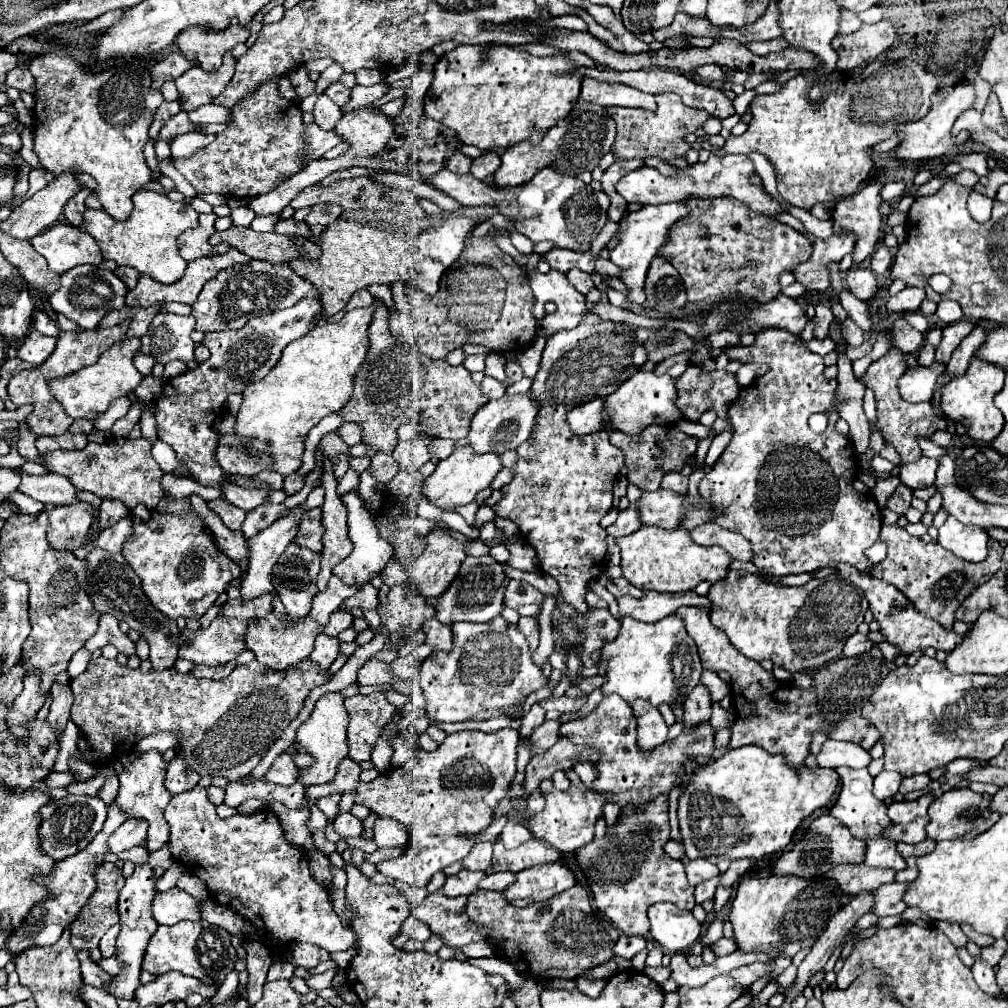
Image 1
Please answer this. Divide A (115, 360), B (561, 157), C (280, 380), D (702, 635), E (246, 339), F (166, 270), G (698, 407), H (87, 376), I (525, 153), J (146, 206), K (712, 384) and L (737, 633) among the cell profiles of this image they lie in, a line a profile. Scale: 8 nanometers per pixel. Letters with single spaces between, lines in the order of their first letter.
A H
B I
C
D
E
F J
G K
L

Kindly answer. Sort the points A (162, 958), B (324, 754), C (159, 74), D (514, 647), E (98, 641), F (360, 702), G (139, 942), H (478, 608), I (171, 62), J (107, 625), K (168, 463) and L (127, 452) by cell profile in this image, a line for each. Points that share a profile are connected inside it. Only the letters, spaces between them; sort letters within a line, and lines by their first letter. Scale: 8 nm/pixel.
A
B
C I
D
E J
F
G
H
K
L

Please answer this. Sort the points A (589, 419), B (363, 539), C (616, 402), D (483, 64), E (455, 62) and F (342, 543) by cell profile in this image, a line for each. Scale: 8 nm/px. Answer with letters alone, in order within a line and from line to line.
A
B
C
D E
F

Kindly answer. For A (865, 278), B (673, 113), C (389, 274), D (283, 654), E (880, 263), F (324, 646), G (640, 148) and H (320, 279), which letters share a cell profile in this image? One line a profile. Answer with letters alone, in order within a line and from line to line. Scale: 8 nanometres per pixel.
A
B G
C H
D
E
F

